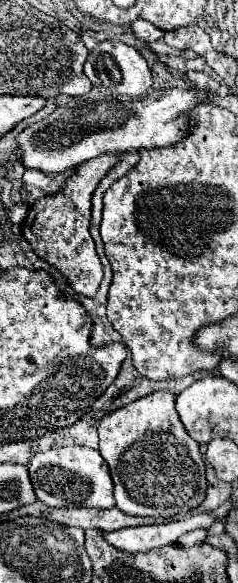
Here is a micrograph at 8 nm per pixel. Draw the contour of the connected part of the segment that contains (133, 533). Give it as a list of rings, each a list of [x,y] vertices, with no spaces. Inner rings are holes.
[[[196,513],[188,519],[182,521],[172,521],[172,523],[160,523],[160,525],[142,525],[142,527],[126,527],[120,531],[110,531],[104,533],[104,539],[110,545],[116,545],[118,549],[124,549],[128,553],[140,553],[140,551],[150,551],[156,547],[172,545],[178,541],[180,535],[204,527],[208,529],[214,523],[214,515],[210,513]]]

